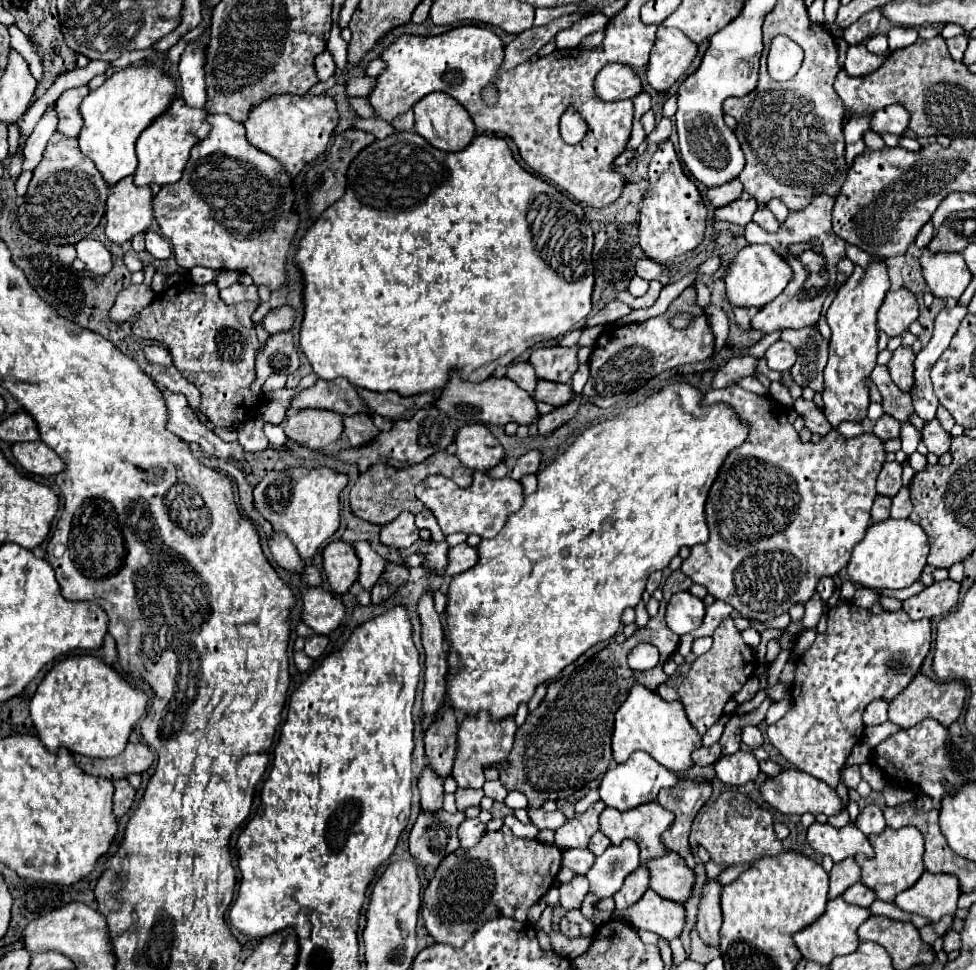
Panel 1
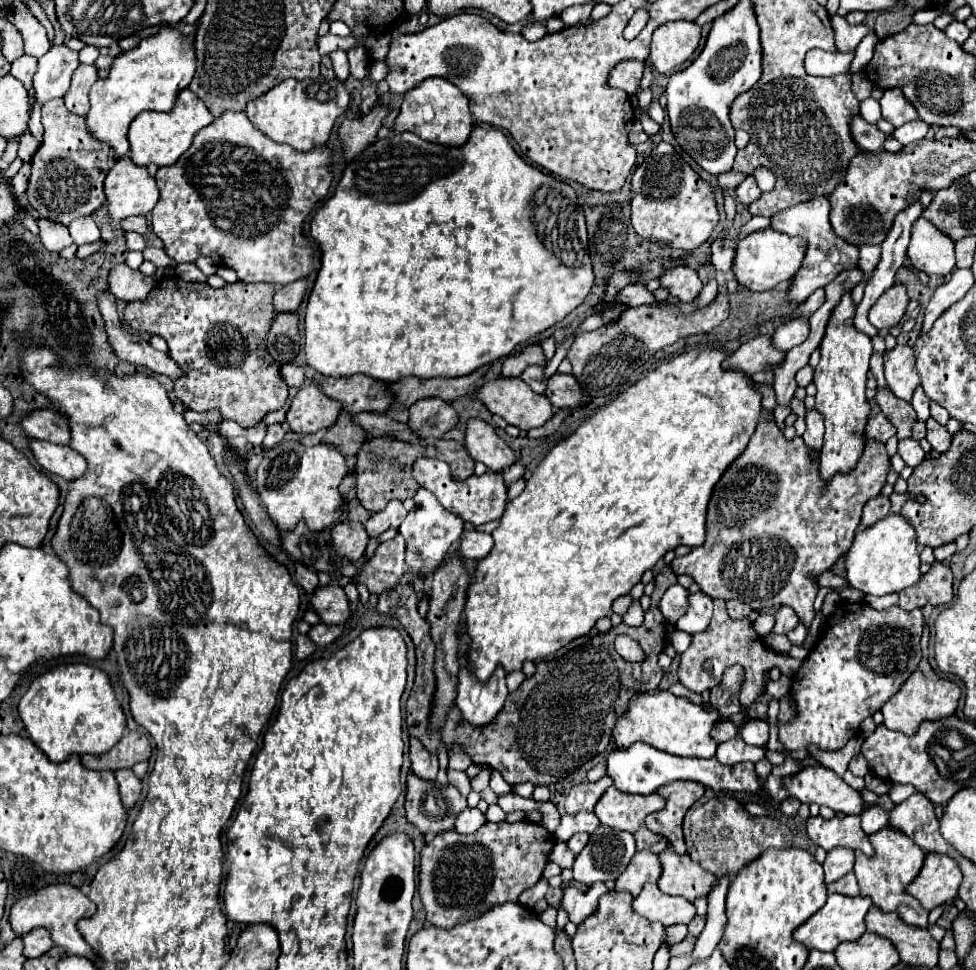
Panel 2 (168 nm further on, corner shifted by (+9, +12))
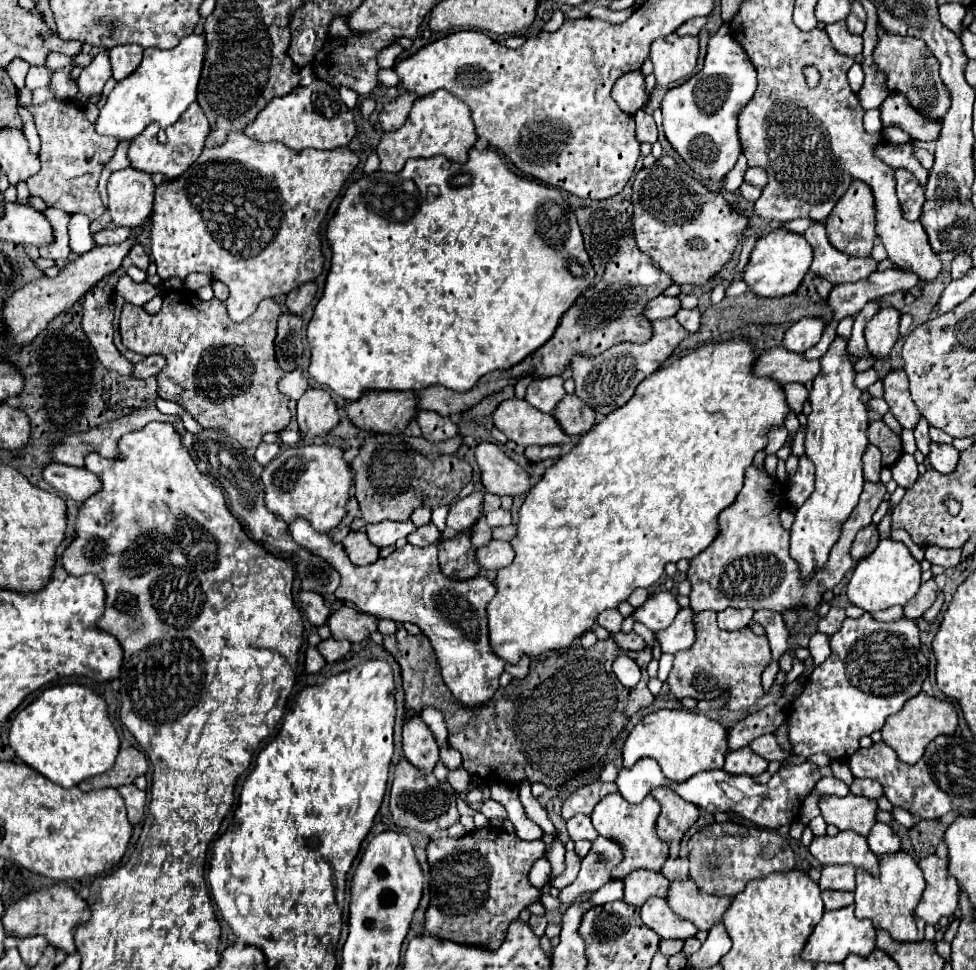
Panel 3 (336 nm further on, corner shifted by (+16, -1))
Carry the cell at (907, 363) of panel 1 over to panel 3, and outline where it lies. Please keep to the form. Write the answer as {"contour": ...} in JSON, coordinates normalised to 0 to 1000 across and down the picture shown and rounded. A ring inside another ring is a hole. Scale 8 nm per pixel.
{"contour":[[[912,381],[906,390],[906,412],[912,419],[912,425],[922,435],[924,441],[936,441],[943,425],[930,404],[930,388],[926,381]]]}

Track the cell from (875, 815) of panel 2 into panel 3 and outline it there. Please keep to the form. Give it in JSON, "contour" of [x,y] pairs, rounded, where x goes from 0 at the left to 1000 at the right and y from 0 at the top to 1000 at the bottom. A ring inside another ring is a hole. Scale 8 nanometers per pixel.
{"contour":[[[898,847],[893,852],[893,858],[889,860],[889,872],[898,882],[910,880],[910,878],[920,878],[922,876],[922,864],[914,858],[912,860],[912,852]]]}

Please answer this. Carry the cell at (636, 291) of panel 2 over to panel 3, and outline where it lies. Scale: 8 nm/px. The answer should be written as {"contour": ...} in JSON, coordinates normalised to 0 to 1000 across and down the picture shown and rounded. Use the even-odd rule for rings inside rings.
{"contour":[[[674,305],[668,311],[660,315],[660,326],[664,330],[674,330],[674,328],[684,328],[693,326],[697,320],[697,309],[695,307],[684,307],[684,305]]]}

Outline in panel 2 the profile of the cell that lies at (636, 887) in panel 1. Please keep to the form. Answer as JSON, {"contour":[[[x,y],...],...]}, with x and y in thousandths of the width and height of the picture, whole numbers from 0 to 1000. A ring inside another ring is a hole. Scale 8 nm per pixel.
{"contour":[[[653,877],[642,892],[642,896],[634,902],[630,919],[644,919],[649,925],[653,925],[661,910],[673,910],[677,904],[677,890],[675,884],[667,877]]]}

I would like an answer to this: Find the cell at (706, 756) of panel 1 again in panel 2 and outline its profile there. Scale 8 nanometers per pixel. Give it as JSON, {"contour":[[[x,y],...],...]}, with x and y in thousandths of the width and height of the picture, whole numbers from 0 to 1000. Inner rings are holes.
{"contour":[[[737,743],[731,752],[731,758],[733,758],[733,764],[735,766],[743,766],[747,762],[753,762],[757,758],[757,749],[749,743]]]}

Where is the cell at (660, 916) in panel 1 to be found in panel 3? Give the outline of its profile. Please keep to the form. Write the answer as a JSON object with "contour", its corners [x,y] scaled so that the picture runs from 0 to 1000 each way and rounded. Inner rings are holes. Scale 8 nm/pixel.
{"contour":[[[664,926],[658,934],[656,934],[656,946],[658,951],[668,957],[676,967],[709,967],[715,957],[705,951],[705,948],[699,948],[697,944],[693,944],[680,926]]]}

